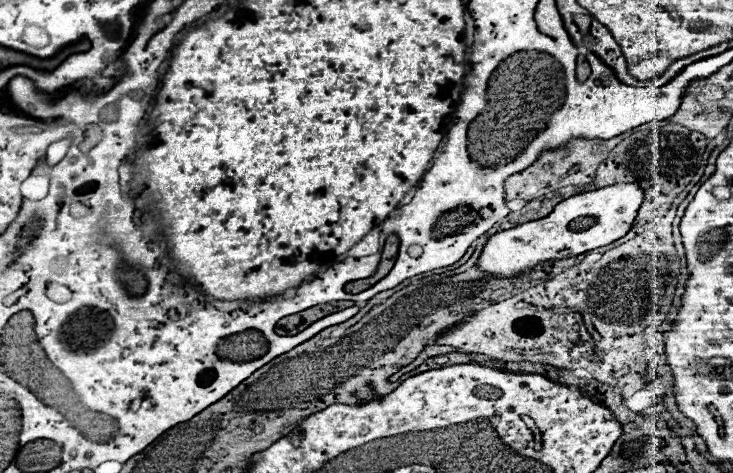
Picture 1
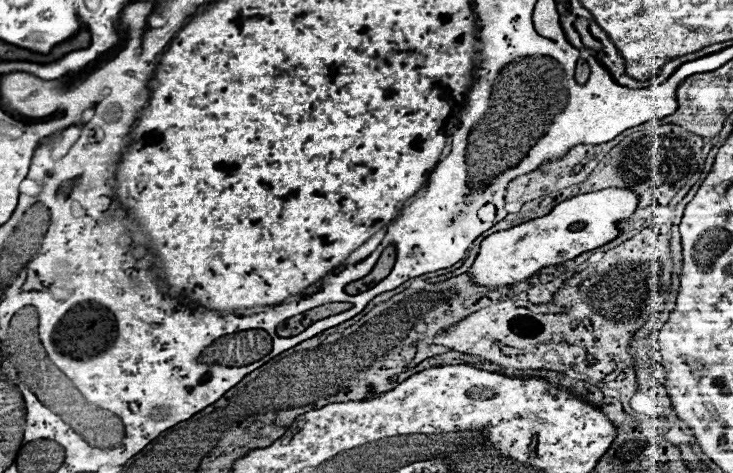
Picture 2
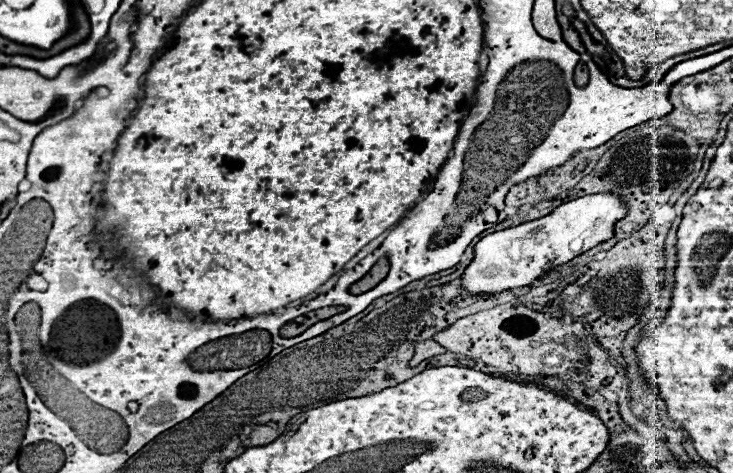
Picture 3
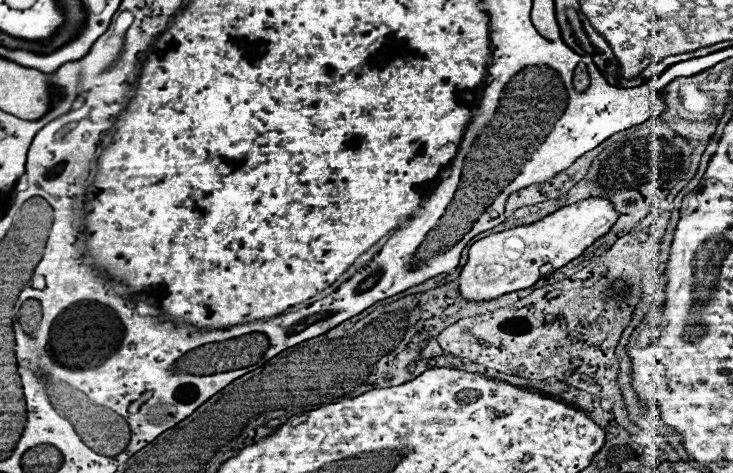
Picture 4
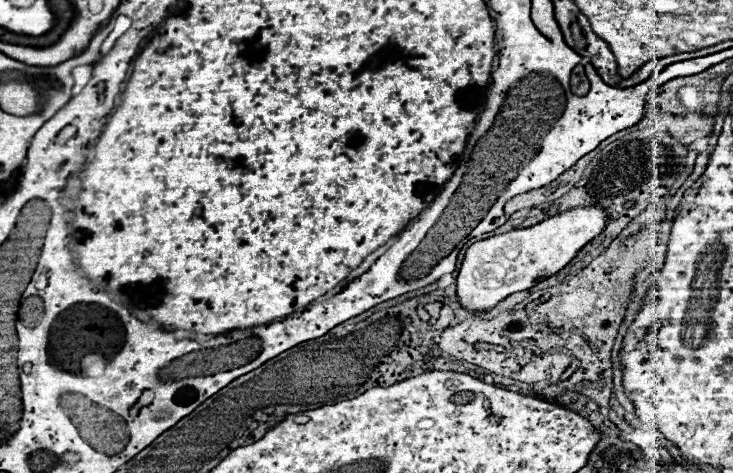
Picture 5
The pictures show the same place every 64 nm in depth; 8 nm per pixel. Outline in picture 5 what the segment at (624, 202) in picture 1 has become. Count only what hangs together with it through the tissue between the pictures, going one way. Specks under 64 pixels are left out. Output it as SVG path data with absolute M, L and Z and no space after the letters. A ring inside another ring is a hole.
M600 204L560 212L530 228L516 228L480 242L474 242L460 266L456 286L458 300L466 310L490 310L506 296L532 288L538 280L560 272L574 256L596 238L608 224L608 212Z

